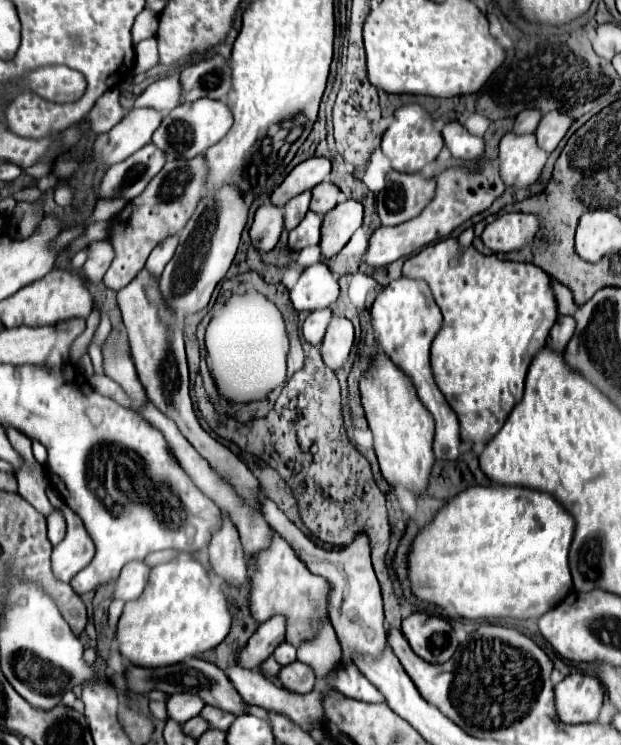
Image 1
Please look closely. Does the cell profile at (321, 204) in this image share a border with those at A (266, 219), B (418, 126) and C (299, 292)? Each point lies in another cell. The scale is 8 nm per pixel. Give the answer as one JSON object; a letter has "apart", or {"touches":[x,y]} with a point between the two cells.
{"A":"apart","B":"apart","C":"apart"}

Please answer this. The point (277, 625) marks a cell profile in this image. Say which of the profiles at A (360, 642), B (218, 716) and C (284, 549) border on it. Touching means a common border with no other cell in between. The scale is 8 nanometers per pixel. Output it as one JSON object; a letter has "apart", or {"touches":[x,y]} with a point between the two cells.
{"A":"apart","B":"apart","C":{"touches":[286,622]}}

